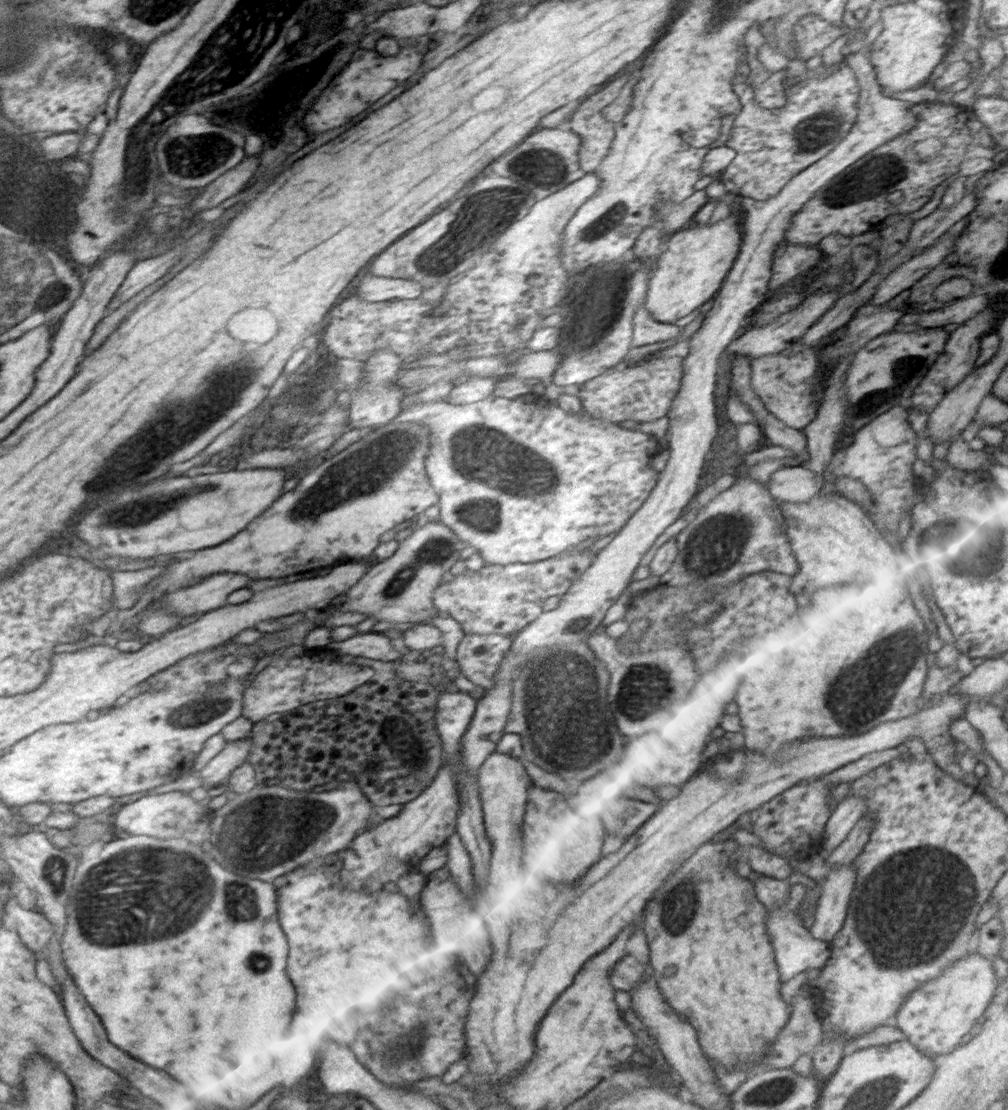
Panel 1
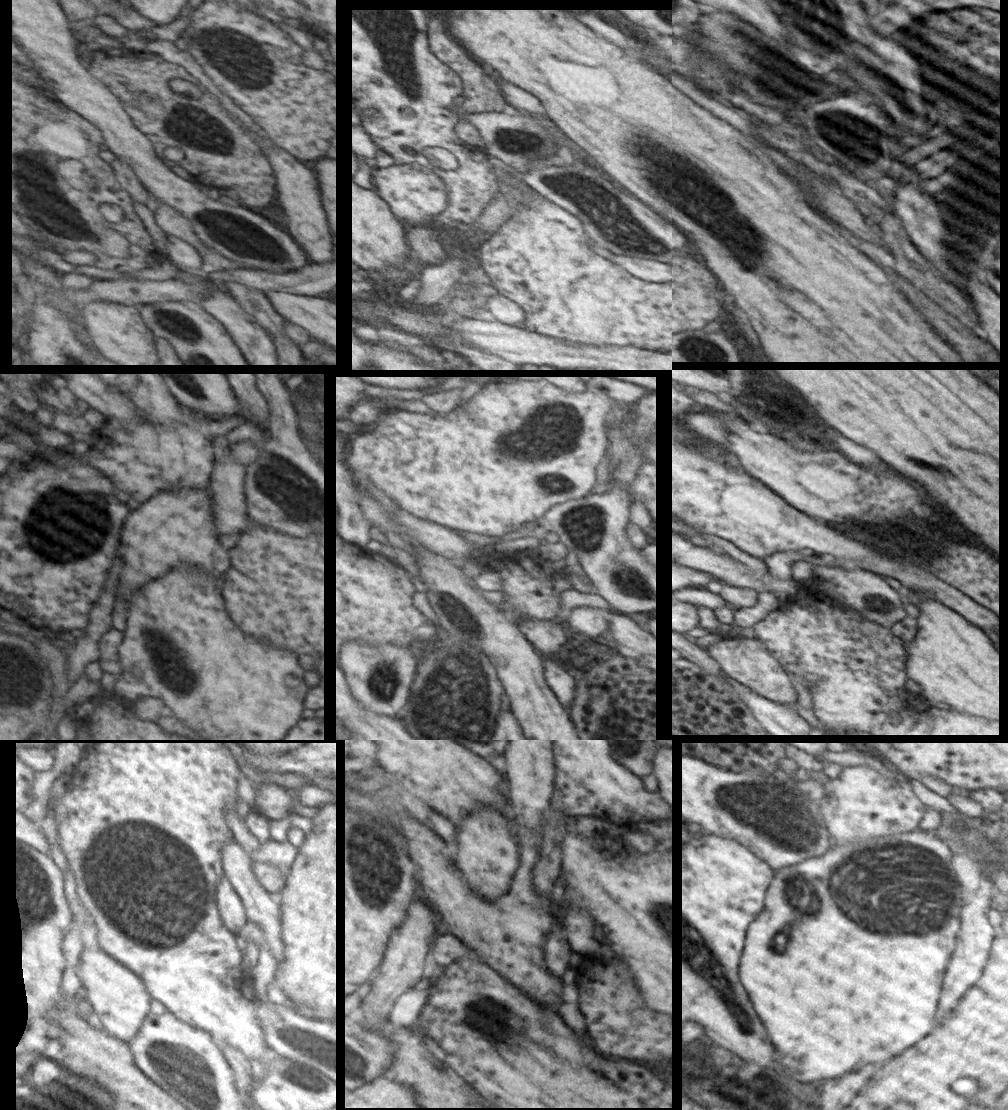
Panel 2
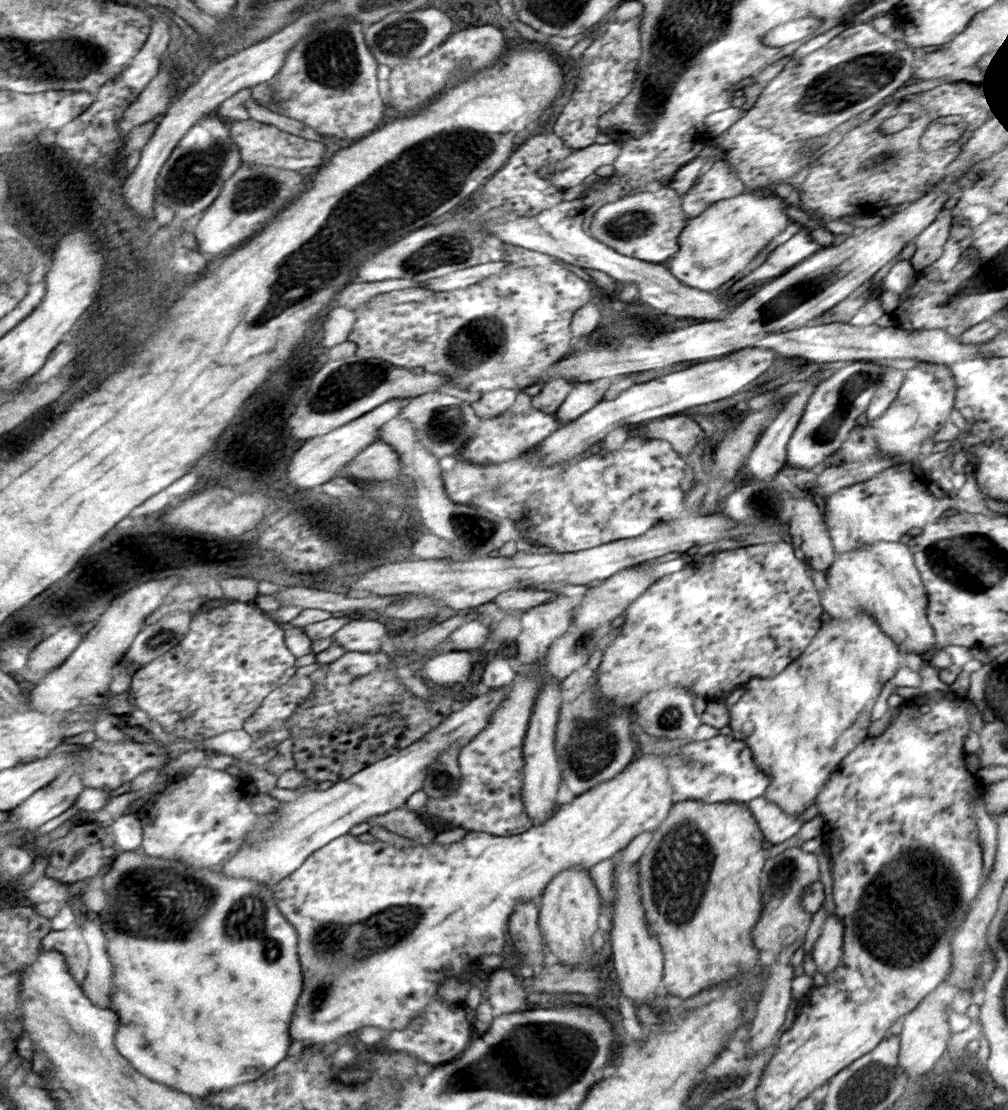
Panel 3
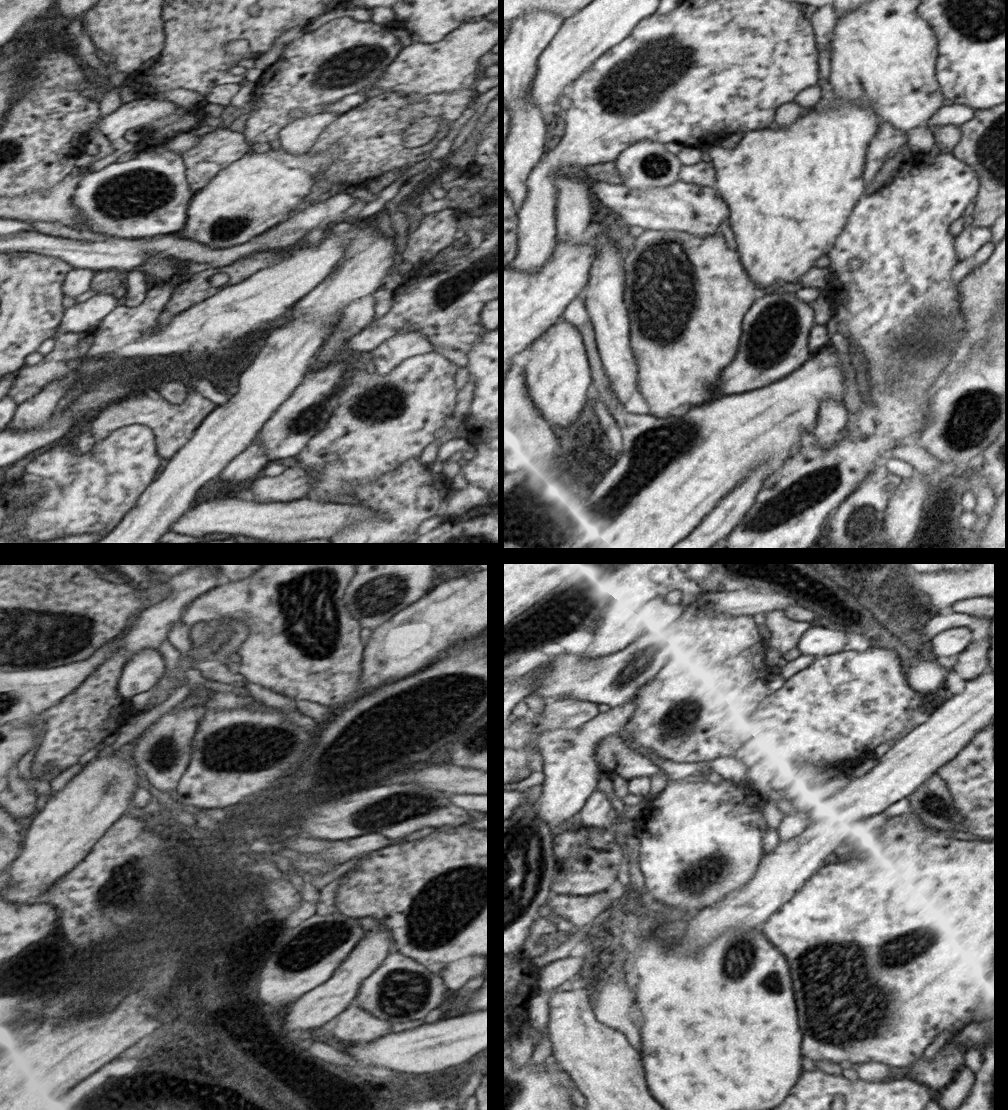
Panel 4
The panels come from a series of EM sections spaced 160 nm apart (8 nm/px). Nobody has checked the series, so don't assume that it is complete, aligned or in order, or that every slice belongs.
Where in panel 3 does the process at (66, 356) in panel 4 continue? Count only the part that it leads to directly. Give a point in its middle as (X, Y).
(548, 402)

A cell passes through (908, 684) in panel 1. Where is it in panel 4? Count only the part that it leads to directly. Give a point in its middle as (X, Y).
(789, 190)

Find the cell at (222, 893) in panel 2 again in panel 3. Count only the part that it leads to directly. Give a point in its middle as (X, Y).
(828, 953)

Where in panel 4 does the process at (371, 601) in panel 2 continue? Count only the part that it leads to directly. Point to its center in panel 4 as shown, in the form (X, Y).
(686, 78)

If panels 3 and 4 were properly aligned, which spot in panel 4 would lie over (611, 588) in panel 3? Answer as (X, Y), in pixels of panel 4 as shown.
(586, 21)

